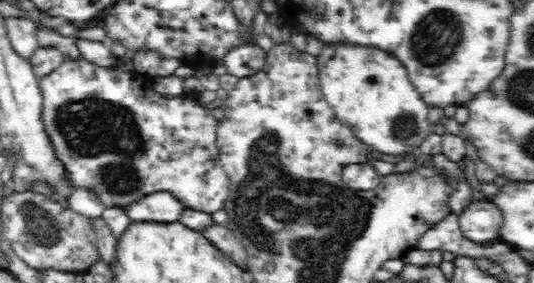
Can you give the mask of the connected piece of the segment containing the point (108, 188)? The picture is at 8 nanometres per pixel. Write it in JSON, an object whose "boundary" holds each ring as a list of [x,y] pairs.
{"boundary":[[[81,56],[77,58],[65,57],[58,68],[49,72],[49,74],[38,77],[38,85],[42,96],[39,118],[43,123],[45,136],[47,136],[48,142],[51,143],[52,154],[55,155],[56,162],[59,162],[61,170],[59,176],[62,176],[63,182],[67,182],[70,189],[85,188],[89,190],[98,197],[98,200],[106,208],[124,209],[139,200],[143,200],[149,194],[167,190],[185,209],[205,212],[207,215],[212,215],[218,210],[224,210],[227,192],[230,192],[230,183],[216,145],[218,121],[213,117],[213,109],[209,106],[195,102],[195,97],[187,98],[185,94],[179,94],[175,98],[165,98],[165,95],[155,92],[149,84],[137,84],[135,78],[127,78],[127,74],[121,72],[121,63],[117,62],[112,66],[99,66]]]}

